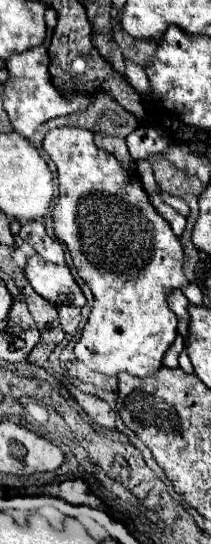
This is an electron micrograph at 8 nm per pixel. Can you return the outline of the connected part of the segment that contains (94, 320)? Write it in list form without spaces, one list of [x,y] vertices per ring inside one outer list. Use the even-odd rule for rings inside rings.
[[[52,129],[42,145],[58,171],[60,195],[52,209],[54,233],[68,247],[74,267],[94,293],[94,305],[82,337],[74,345],[74,355],[104,375],[126,371],[146,377],[162,365],[166,349],[176,339],[178,319],[168,309],[166,295],[170,289],[188,285],[182,273],[182,243],[150,203],[142,183],[130,179],[114,155],[100,151],[90,131]]]

